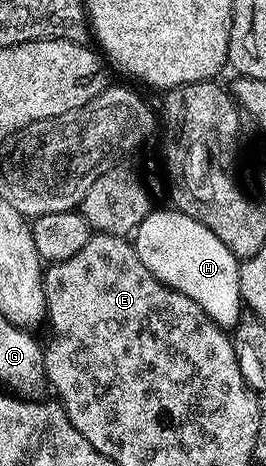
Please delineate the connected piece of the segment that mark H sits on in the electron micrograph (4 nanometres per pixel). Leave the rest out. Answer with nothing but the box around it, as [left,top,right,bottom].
[133,209,245,329]

